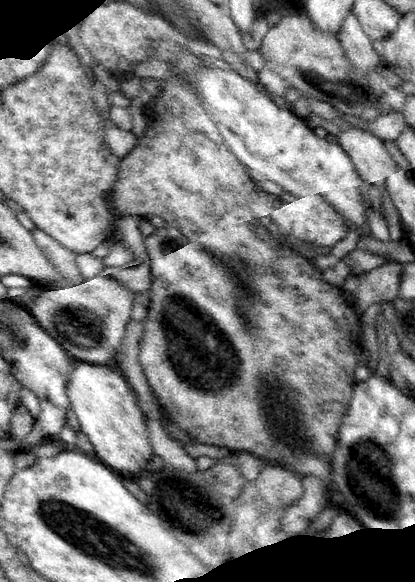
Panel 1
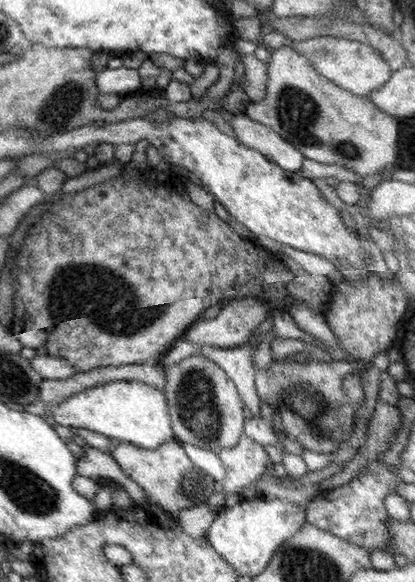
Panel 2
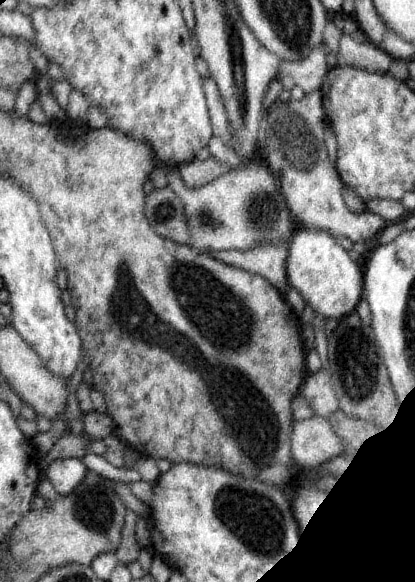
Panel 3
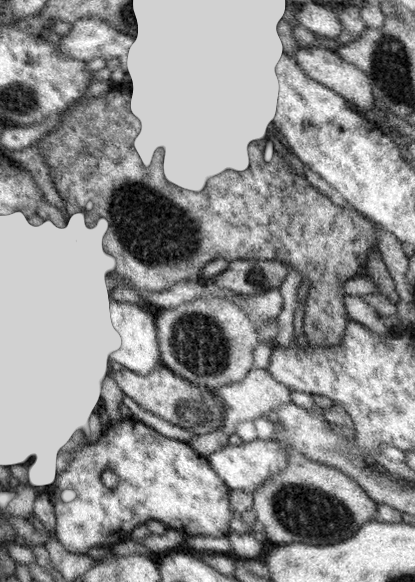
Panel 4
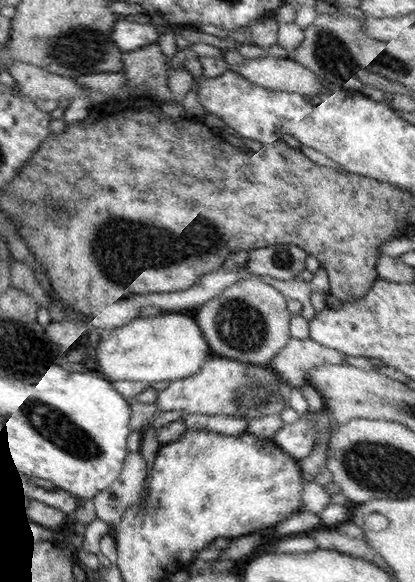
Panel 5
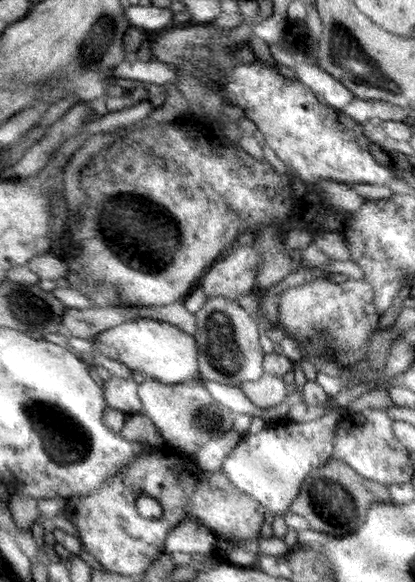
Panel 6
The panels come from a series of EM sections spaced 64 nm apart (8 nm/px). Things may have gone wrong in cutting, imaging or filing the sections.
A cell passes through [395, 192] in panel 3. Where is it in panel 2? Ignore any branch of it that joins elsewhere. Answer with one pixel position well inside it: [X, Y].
[187, 569]

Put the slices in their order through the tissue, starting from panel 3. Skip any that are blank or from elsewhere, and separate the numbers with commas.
3, 1, 5, 4, 2, 6

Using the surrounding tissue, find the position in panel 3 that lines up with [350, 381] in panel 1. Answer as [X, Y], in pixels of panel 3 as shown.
[179, 458]

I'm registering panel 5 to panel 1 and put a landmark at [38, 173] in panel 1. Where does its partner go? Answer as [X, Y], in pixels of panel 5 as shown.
[405, 335]

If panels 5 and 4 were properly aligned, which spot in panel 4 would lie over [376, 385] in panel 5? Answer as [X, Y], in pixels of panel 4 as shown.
[325, 428]

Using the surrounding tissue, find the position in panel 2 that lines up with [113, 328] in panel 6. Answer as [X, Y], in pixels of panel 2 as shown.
[83, 395]

